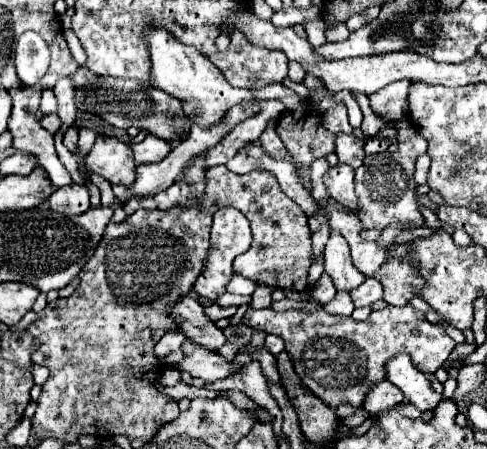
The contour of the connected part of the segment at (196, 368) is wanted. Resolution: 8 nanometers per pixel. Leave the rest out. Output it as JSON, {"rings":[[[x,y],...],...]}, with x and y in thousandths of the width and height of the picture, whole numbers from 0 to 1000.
{"rings":[[[380,753],[372,780],[376,780],[376,802],[363,811],[351,811],[351,820],[388,829],[396,842],[421,846],[421,855],[466,842],[491,824],[491,820],[478,820],[474,806],[458,802],[446,784],[421,780],[413,766],[405,766],[392,753]]]}

